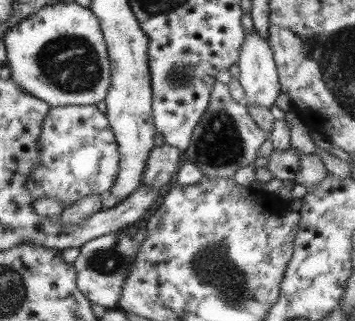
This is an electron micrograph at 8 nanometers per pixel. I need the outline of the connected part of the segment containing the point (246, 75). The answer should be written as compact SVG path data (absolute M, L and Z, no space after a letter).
M255 28L243 38L236 64L238 82L244 89L242 102L269 109L280 85L269 42Z

